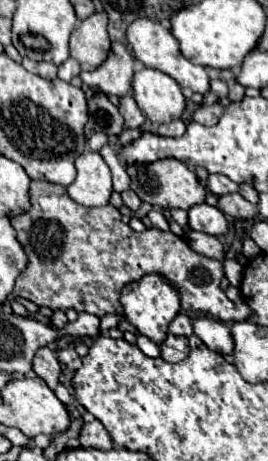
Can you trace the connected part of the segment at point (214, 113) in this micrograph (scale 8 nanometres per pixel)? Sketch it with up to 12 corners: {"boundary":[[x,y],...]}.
{"boundary":[[219,103],[199,105],[193,119],[211,127],[219,121]]}

